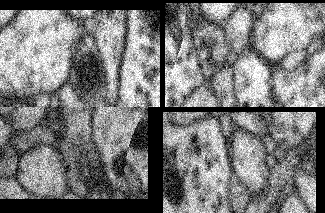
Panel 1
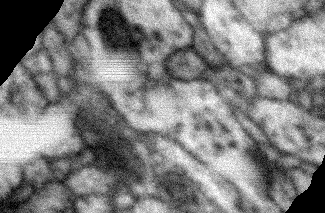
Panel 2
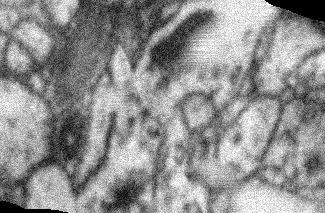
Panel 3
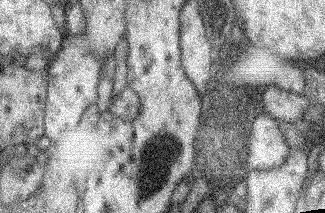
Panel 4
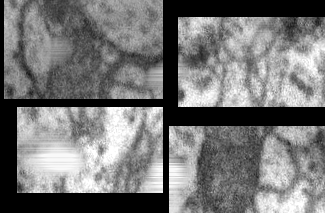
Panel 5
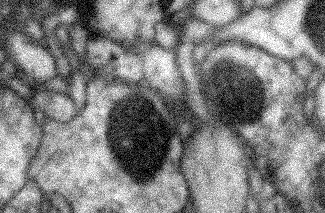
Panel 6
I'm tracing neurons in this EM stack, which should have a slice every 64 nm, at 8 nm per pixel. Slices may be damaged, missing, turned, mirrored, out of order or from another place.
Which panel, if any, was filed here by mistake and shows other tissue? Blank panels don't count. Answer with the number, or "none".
6

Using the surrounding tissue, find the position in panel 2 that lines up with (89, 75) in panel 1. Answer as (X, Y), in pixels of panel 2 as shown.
(174, 182)

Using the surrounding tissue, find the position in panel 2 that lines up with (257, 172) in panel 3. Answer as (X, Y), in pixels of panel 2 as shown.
(266, 40)

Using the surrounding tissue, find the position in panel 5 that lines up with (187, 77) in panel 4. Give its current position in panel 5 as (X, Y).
(29, 71)

